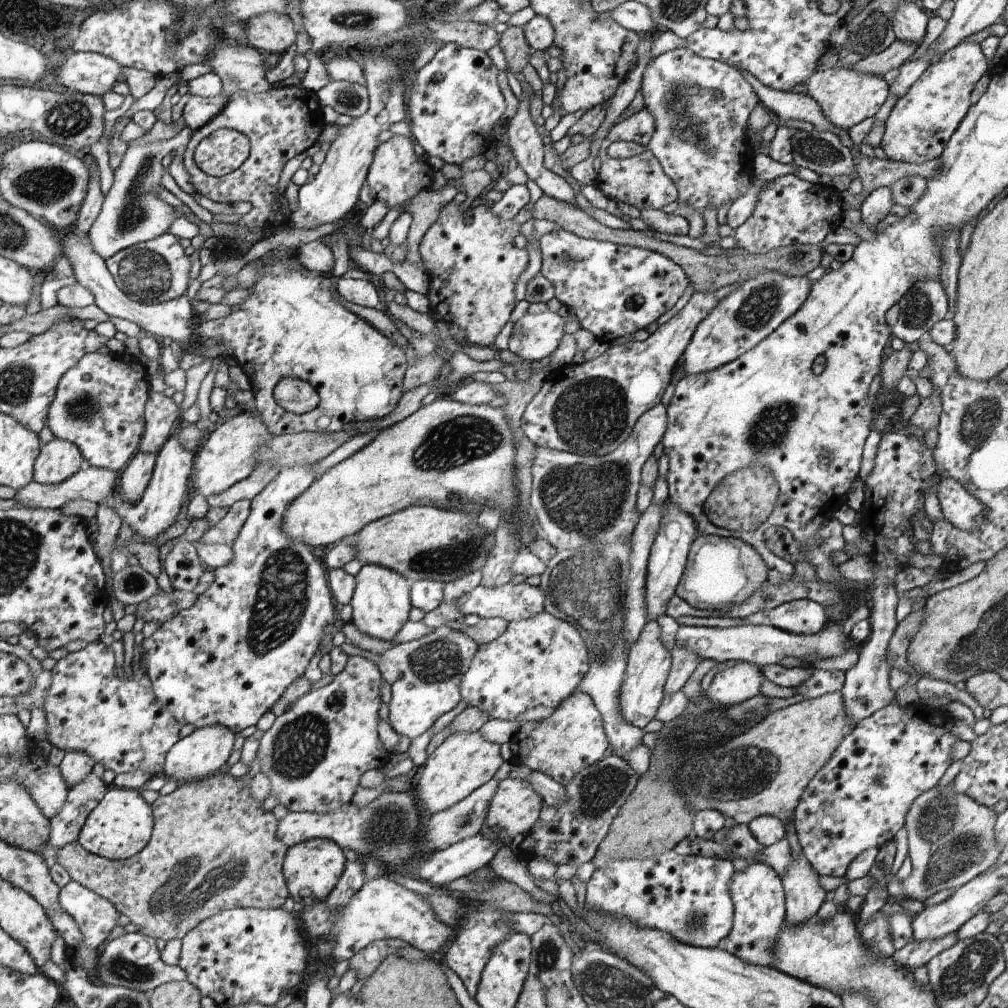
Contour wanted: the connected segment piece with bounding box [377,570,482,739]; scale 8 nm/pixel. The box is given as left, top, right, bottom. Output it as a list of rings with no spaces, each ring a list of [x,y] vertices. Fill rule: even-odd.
[[[482,571],[470,572],[464,578],[444,584],[444,600],[438,608],[428,611],[423,619],[424,626],[432,628],[432,632],[418,640],[398,643],[378,654],[378,668],[383,672],[384,680],[391,686],[389,703],[390,726],[400,735],[413,739],[430,729],[432,724],[446,712],[461,703],[462,678],[472,666],[479,645],[463,631],[446,625],[448,622],[460,620],[464,614],[456,604],[464,594],[472,592],[480,585]]]

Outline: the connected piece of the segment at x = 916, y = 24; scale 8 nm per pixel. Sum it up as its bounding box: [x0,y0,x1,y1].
[894,2,930,47]

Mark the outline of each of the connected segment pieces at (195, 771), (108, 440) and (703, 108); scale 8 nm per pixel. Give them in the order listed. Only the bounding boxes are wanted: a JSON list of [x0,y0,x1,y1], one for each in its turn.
[[162,724,236,784],[47,352,148,470],[642,48,760,215]]

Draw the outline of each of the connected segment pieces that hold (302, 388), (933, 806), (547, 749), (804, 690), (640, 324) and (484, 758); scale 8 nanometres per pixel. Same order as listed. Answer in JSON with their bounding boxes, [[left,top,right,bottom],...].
[[273,376,320,415],[901,782,1002,902],[511,694,610,786],[796,669,845,700],[539,228,690,342],[413,731,503,816]]

